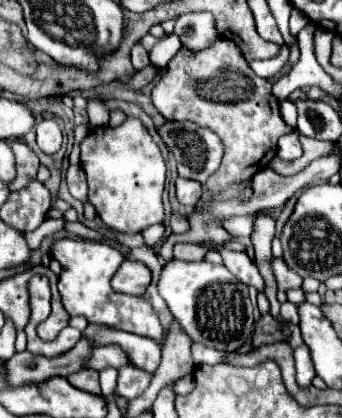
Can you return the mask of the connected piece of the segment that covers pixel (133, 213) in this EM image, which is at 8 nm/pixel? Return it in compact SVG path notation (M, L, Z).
M125 119L117 129L91 129L81 143L81 169L87 175L89 201L109 229L133 235L163 223L161 195L167 169L157 143L139 119Z

